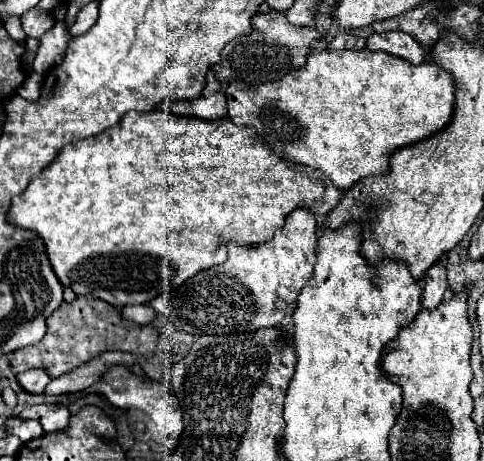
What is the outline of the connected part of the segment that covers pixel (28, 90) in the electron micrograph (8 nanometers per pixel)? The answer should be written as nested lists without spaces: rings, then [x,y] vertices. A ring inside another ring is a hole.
[[[32,72],[32,74],[24,80],[24,84],[20,86],[18,94],[20,94],[22,98],[26,98],[26,100],[36,100],[36,98],[40,96],[40,84],[42,84],[42,76],[36,74],[36,72]]]

